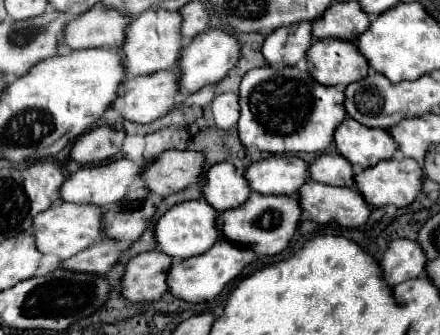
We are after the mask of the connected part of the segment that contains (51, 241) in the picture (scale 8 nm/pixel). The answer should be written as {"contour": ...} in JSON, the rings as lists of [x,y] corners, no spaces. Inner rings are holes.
{"contour":[[[53,203],[47,211],[41,211],[33,219],[33,239],[41,255],[57,255],[59,259],[69,259],[83,251],[85,247],[101,239],[101,207],[85,207],[77,203]]]}

